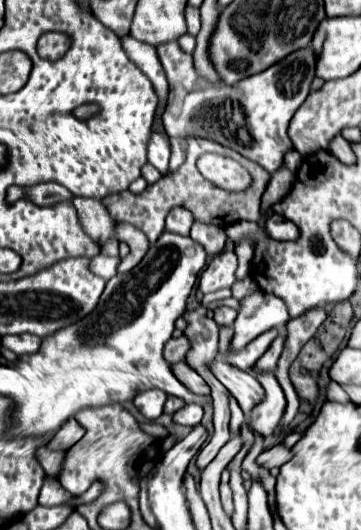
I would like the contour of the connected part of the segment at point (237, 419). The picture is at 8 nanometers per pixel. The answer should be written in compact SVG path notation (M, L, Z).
M230 395L230 412L231 412L231 418L230 418L230 431L232 436L237 436L240 427L242 423L244 422L244 413L239 407L237 401Z

